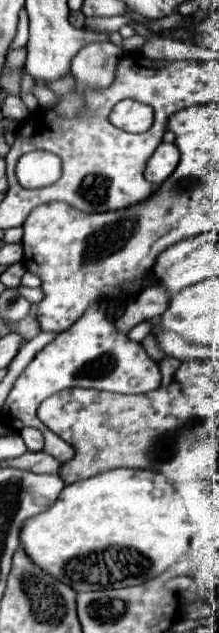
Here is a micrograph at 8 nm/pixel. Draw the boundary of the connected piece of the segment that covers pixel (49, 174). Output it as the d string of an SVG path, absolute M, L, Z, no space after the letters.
M35 150L25 154L17 164L17 178L25 188L53 184L61 176L61 160L53 152Z

